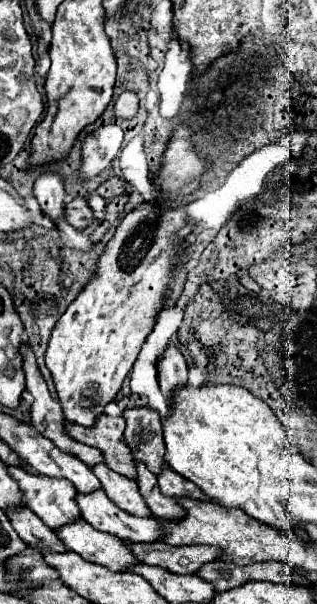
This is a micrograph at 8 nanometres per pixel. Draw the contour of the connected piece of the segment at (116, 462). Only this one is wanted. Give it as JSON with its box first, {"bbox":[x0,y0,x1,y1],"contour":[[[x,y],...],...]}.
{"bbox":[64,415,136,479],"contour":[[[100,415],[92,427],[82,427],[76,423],[64,423],[66,433],[86,445],[92,445],[102,451],[106,465],[130,479],[136,479],[136,467],[134,467],[134,457],[128,449],[128,445],[122,441],[124,433],[124,417],[110,417],[110,415]]]}

